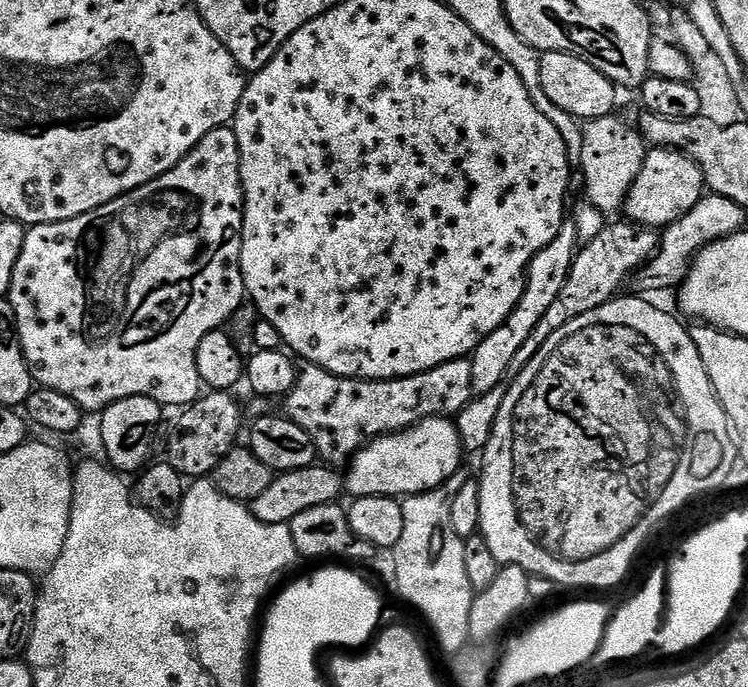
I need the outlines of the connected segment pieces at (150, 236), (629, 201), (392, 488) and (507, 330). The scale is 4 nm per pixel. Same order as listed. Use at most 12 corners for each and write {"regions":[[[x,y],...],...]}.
{"regions":[[[236,129],[31,225],[7,299],[85,414],[200,399],[246,300]],[[652,148],[623,202],[633,224],[663,230],[705,195],[684,152]],[[443,416],[377,436],[351,457],[349,497],[407,498],[462,468]],[[576,228],[532,259],[510,318],[471,354],[476,396],[505,383],[576,260]]]}

